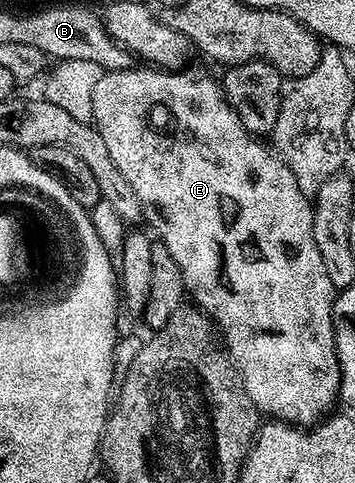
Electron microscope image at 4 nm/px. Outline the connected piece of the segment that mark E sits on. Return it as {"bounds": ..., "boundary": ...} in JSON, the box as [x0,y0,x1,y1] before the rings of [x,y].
{"bounds":[92,65,339,425],"boundary":[[[135,65],[125,71],[107,71],[97,82],[92,95],[93,124],[104,137],[105,147],[121,177],[132,186],[146,221],[148,219],[159,230],[158,238],[167,246],[169,253],[173,253],[173,261],[177,261],[177,269],[181,269],[186,294],[190,298],[192,295],[196,299],[192,300],[212,316],[217,324],[231,361],[243,381],[243,388],[255,408],[275,421],[292,425],[314,425],[332,410],[330,407],[339,399],[339,358],[331,316],[337,288],[329,281],[325,264],[321,261],[321,253],[317,249],[317,241],[313,241],[312,200],[303,192],[301,185],[297,185],[297,177],[293,177],[286,161],[262,138],[245,129],[241,117],[237,117],[231,103],[223,96],[220,80],[216,76],[214,79],[209,72],[202,71],[199,67],[191,67],[192,65],[182,69],[160,69],[155,65],[139,66],[143,67]]]}

